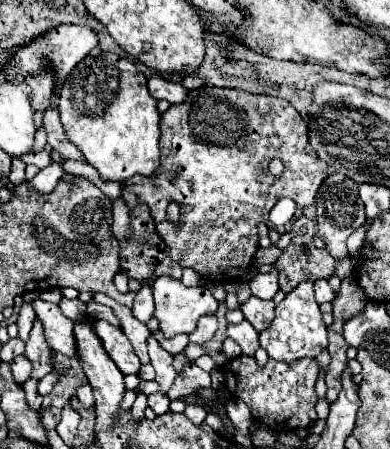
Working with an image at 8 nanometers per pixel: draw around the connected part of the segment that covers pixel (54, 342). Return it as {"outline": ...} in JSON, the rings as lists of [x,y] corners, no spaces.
{"outline":[[[34,300],[32,308],[36,312],[36,318],[40,318],[40,324],[44,326],[44,334],[46,334],[52,350],[56,350],[64,356],[76,358],[76,354],[78,354],[76,352],[76,338],[72,334],[74,322],[70,318],[64,318],[64,314],[60,314],[58,304]]]}

